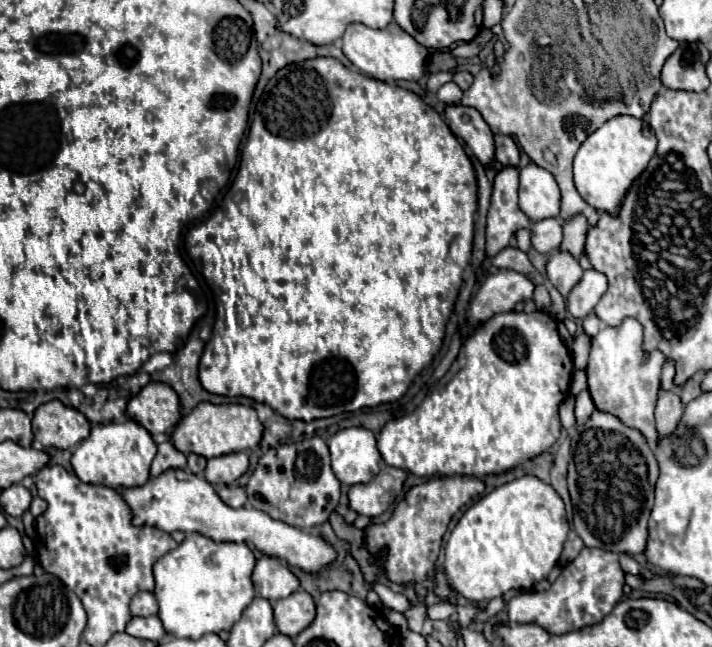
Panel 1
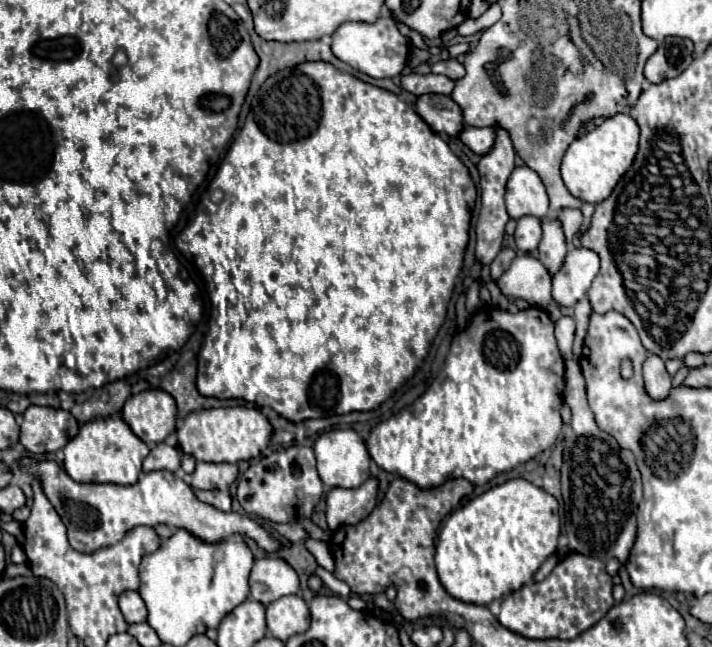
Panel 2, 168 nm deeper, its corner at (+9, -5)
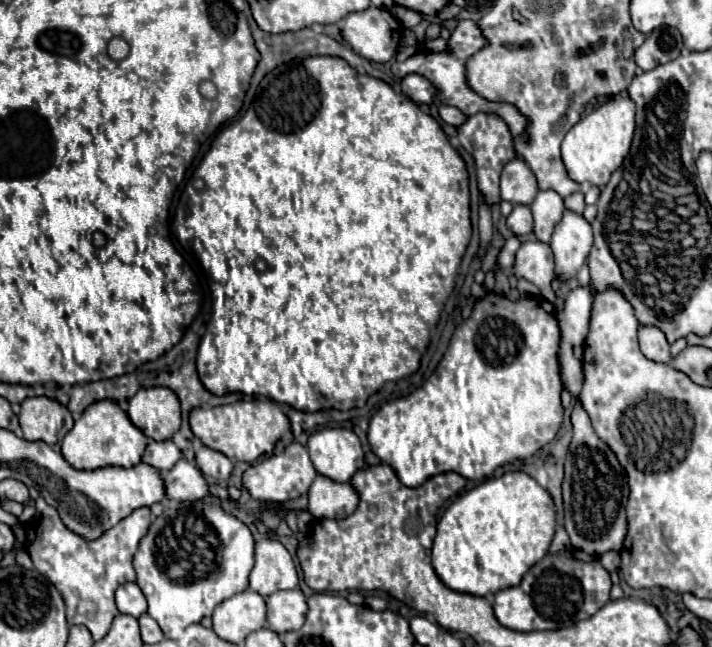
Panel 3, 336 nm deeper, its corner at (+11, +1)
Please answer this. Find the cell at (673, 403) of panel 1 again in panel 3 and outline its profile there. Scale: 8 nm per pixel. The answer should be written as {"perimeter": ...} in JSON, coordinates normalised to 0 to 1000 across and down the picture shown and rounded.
{"perimeter":[[[899,502],[896,505],[896,527],[899,527],[899,539],[910,555],[927,558],[927,561],[938,561],[938,555],[944,555],[941,549],[941,530],[933,521],[933,512],[927,505],[919,502]]]}

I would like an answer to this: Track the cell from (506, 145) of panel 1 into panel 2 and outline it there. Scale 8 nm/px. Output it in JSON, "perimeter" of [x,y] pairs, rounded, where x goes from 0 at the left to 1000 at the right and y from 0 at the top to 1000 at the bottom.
{"perimeter":[[[654,196],[646,209],[646,218],[657,224],[669,240],[685,240],[697,221],[697,206],[691,199],[666,199]]]}

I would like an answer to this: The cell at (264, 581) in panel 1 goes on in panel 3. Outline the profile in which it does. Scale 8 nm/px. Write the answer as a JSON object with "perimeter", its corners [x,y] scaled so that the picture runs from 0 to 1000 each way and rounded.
{"perimeter":[[[388,833],[360,839],[360,870],[351,886],[351,910],[376,923],[393,910],[416,910],[419,886],[402,845]]]}

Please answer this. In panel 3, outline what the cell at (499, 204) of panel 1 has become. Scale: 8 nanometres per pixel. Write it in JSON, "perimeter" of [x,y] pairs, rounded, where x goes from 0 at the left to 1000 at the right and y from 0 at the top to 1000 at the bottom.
{"perimeter":[[[669,175],[663,181],[654,181],[654,187],[649,193],[640,196],[643,202],[643,215],[649,221],[649,227],[666,243],[669,249],[669,264],[671,264],[671,289],[674,295],[683,301],[683,314],[699,314],[702,311],[702,292],[699,292],[699,280],[702,280],[702,267],[708,252],[713,252],[716,246],[722,246],[722,218],[719,209],[711,196],[711,190],[699,181],[699,178],[685,178],[685,175]]]}

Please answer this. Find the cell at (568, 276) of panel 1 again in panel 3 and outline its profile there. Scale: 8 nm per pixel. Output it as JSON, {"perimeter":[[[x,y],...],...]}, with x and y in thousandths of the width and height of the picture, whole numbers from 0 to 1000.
{"perimeter":[[[775,292],[756,295],[753,308],[744,314],[744,326],[747,326],[747,335],[750,335],[753,369],[772,376],[775,351],[781,348],[781,338],[787,338],[787,332],[792,329],[789,304]]]}

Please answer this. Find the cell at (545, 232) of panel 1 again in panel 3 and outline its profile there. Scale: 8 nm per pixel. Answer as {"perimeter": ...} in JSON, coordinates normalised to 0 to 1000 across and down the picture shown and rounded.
{"perimeter":[[[722,317],[719,329],[711,338],[711,348],[728,366],[742,363],[747,357],[747,329],[742,326],[739,317]]]}

